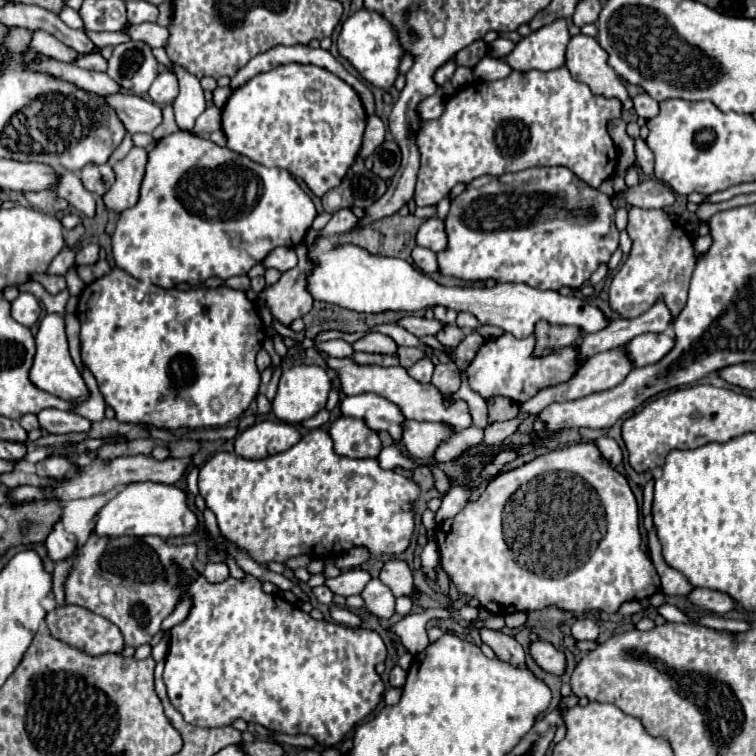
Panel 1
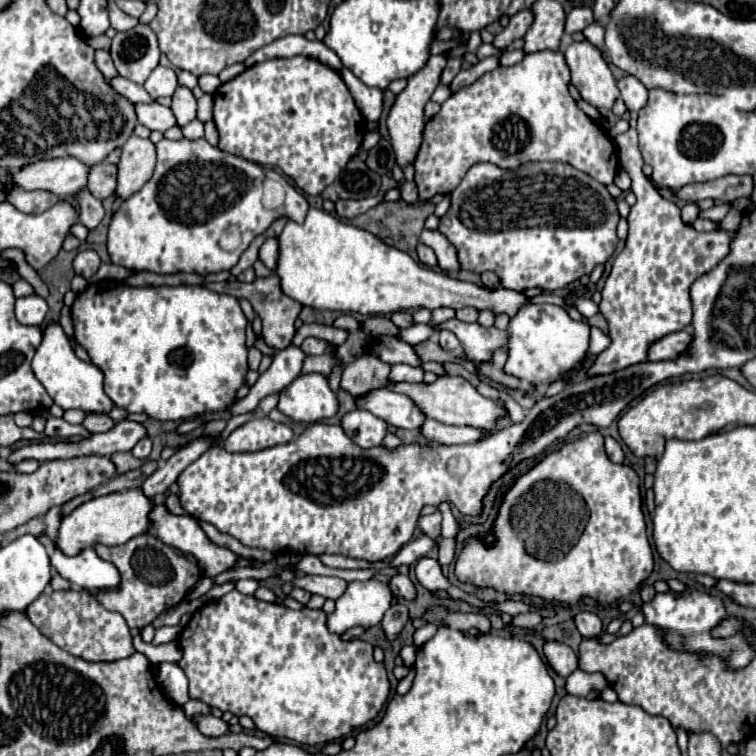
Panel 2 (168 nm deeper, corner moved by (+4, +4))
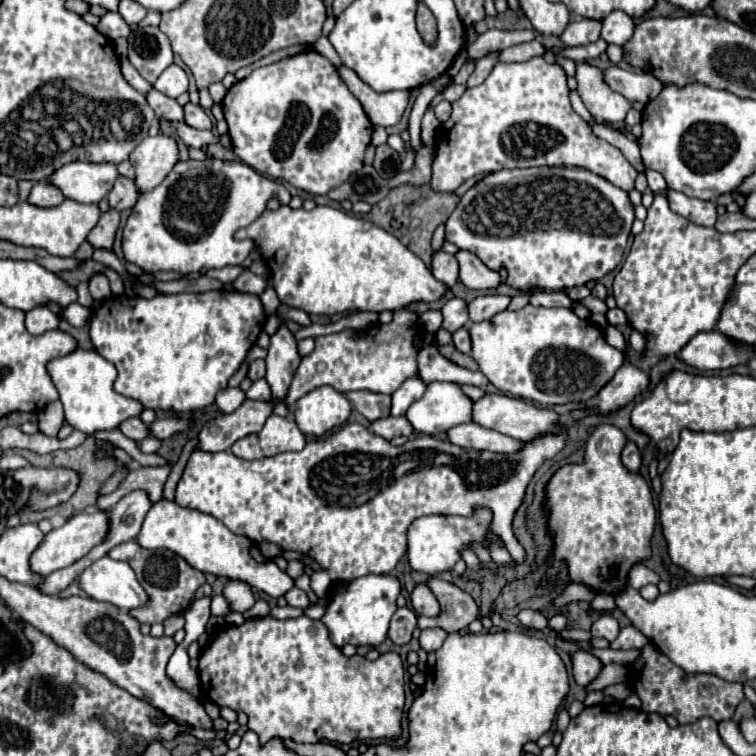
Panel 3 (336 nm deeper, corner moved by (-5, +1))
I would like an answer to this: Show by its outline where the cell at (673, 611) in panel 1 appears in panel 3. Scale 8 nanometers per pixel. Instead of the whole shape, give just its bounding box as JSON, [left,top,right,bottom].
[591,593,615,614]

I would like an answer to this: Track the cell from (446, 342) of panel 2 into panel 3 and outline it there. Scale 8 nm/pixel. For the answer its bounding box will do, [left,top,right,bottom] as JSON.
[453,327,471,353]

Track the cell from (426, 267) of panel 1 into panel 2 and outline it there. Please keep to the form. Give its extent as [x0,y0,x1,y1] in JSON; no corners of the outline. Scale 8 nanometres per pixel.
[416,244,436,268]

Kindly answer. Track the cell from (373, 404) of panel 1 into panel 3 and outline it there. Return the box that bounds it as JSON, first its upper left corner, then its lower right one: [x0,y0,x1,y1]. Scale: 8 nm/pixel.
[407,383,473,435]

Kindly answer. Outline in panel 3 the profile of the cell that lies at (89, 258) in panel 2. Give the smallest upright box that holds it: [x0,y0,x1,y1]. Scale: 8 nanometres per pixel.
[89,275,111,299]

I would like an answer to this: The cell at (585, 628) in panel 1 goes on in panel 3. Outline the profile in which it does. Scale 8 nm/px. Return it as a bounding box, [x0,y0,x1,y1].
[591,615,619,641]

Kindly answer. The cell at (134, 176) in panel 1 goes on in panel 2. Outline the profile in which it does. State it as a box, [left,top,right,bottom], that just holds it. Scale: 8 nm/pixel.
[116,134,156,200]

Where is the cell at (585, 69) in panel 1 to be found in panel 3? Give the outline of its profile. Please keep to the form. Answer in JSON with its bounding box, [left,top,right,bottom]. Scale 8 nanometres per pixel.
[577,63,631,125]

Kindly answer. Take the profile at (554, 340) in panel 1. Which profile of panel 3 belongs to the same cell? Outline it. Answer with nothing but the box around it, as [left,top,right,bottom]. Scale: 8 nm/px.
[471,305,623,405]

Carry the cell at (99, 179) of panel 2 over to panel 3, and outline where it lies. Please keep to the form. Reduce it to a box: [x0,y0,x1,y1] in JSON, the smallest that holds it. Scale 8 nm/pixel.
[107,177,139,211]

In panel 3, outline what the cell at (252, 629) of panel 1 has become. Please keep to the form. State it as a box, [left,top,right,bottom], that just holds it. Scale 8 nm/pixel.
[199,617,405,743]

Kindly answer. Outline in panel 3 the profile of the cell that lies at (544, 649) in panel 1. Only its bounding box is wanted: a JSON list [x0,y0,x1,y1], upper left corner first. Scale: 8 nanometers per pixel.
[573,651,603,687]

